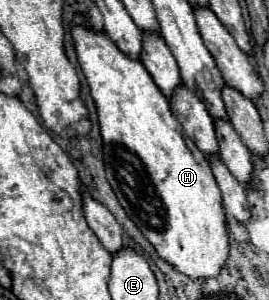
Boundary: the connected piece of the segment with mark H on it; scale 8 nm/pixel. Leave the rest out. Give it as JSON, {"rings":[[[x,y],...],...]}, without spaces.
{"rings":[[[73,26],[71,36],[75,42],[77,60],[97,106],[107,180],[119,204],[145,234],[145,238],[155,246],[159,258],[167,260],[171,266],[193,280],[217,276],[227,260],[229,236],[225,228],[221,192],[211,174],[207,156],[201,156],[201,150],[185,136],[181,124],[171,114],[169,100],[157,88],[141,60],[123,54],[105,32],[97,32],[85,26]]]}

